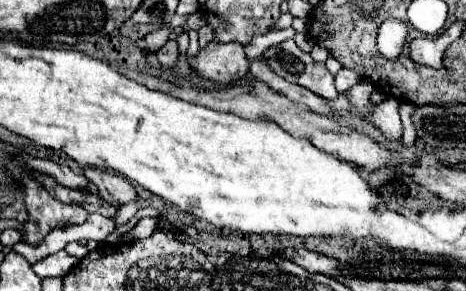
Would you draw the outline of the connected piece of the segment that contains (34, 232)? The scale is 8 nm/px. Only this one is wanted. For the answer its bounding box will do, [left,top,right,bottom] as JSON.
[22,173,88,245]

